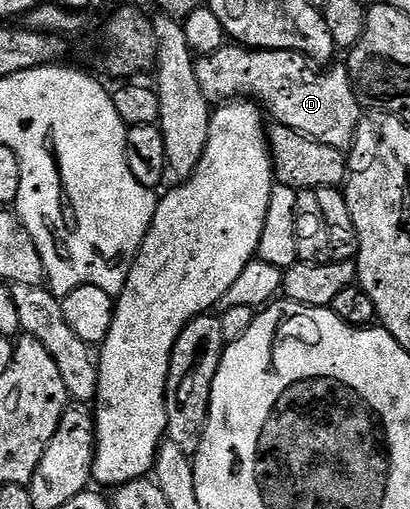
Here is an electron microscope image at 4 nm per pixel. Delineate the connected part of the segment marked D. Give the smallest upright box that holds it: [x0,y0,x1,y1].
[195,44,363,152]

